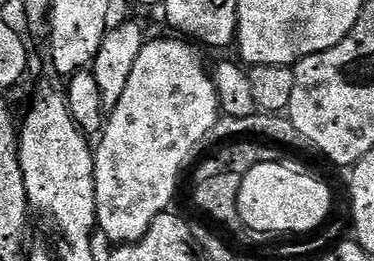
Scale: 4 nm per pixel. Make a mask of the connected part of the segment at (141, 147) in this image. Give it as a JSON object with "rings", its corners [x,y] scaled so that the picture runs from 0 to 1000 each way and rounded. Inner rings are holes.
{"rings":[[[479,138],[471,142],[428,142],[420,157],[388,153],[380,199],[369,207],[369,226],[358,238],[358,257],[348,272],[348,307],[337,318],[326,379],[316,379],[310,406],[286,437],[283,475],[262,525],[267,544],[254,544],[251,556],[257,590],[257,651],[251,655],[251,686],[257,690],[257,858],[265,889],[270,897],[278,889],[299,920],[299,931],[350,931],[380,916],[380,900],[390,900],[390,885],[401,885],[401,854],[412,854],[412,839],[422,839],[428,816],[452,812],[457,785],[449,782],[471,755],[471,705],[481,693],[481,659],[489,655],[503,598],[532,563],[535,536],[575,487],[578,460],[591,460],[594,448],[588,364],[572,326],[559,253],[553,245],[545,253],[545,218],[532,203],[537,192],[521,169],[505,165]]]}

